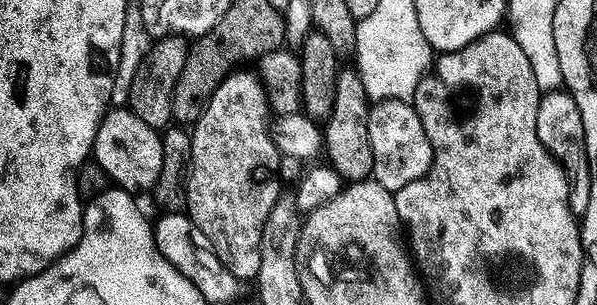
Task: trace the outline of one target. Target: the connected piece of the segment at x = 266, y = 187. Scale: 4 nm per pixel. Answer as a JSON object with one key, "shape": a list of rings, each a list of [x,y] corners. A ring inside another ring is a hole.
{"shape":[[[234,69],[225,76],[225,80],[215,88],[211,93],[211,97],[205,103],[205,108],[201,110],[201,116],[198,117],[196,123],[192,124],[191,134],[189,137],[189,157],[187,160],[187,178],[185,179],[185,205],[184,210],[187,212],[194,228],[199,232],[200,238],[207,244],[209,250],[213,251],[219,257],[219,261],[223,261],[232,275],[239,281],[256,280],[259,273],[259,245],[263,237],[263,225],[268,221],[271,209],[276,205],[277,200],[282,198],[281,191],[281,163],[283,164],[283,156],[281,150],[277,148],[271,134],[271,112],[269,110],[269,98],[265,92],[265,86],[261,84],[260,78],[252,70],[241,71],[243,69]]]}

